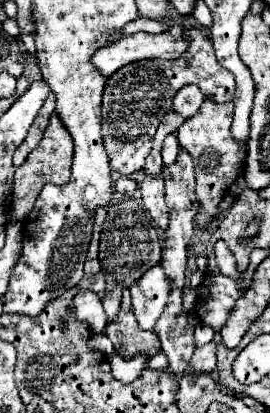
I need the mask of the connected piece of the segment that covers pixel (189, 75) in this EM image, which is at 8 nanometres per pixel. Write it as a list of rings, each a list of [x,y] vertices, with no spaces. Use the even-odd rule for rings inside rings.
[[[200,27],[188,29],[186,35],[190,37],[190,47],[180,59],[138,61],[118,69],[108,77],[102,99],[102,135],[110,157],[110,167],[120,175],[130,177],[144,167],[144,161],[152,149],[156,127],[160,119],[170,111],[172,99],[180,87],[194,83],[216,103],[226,103],[234,97],[234,75],[216,61],[212,41],[202,35]]]

